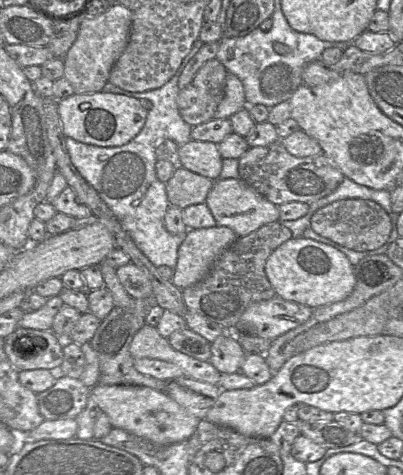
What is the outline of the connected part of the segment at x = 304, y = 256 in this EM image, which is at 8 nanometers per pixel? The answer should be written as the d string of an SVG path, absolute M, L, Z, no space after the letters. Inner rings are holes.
M292 237L281 244L265 264L267 278L277 296L313 309L346 299L356 285L353 269L346 255L338 249L304 237Z

